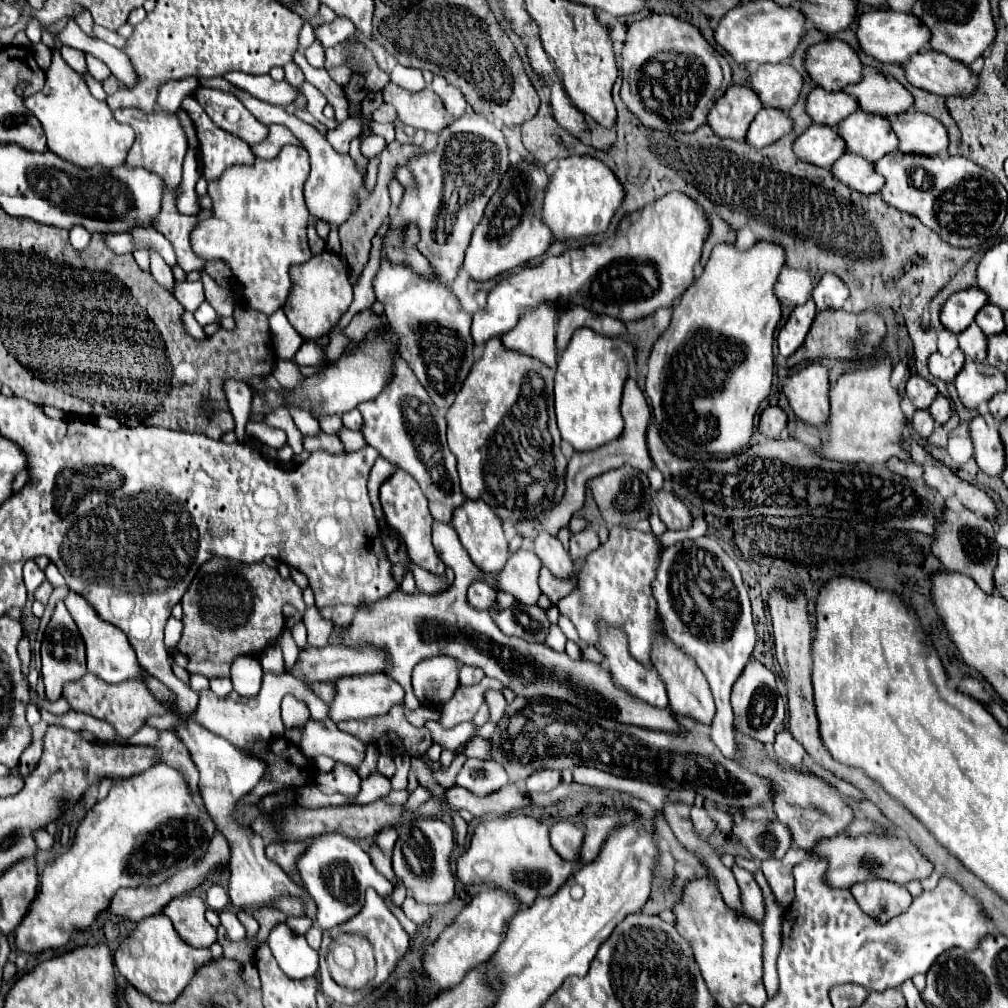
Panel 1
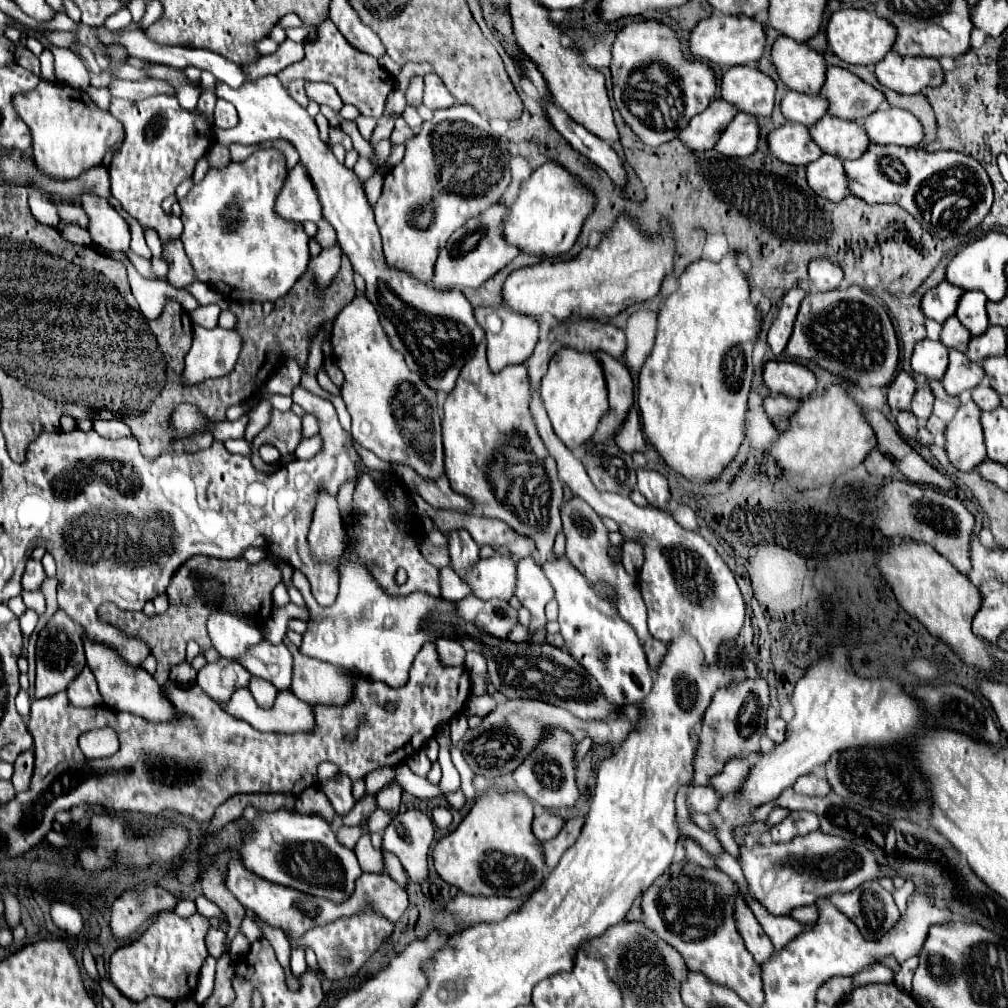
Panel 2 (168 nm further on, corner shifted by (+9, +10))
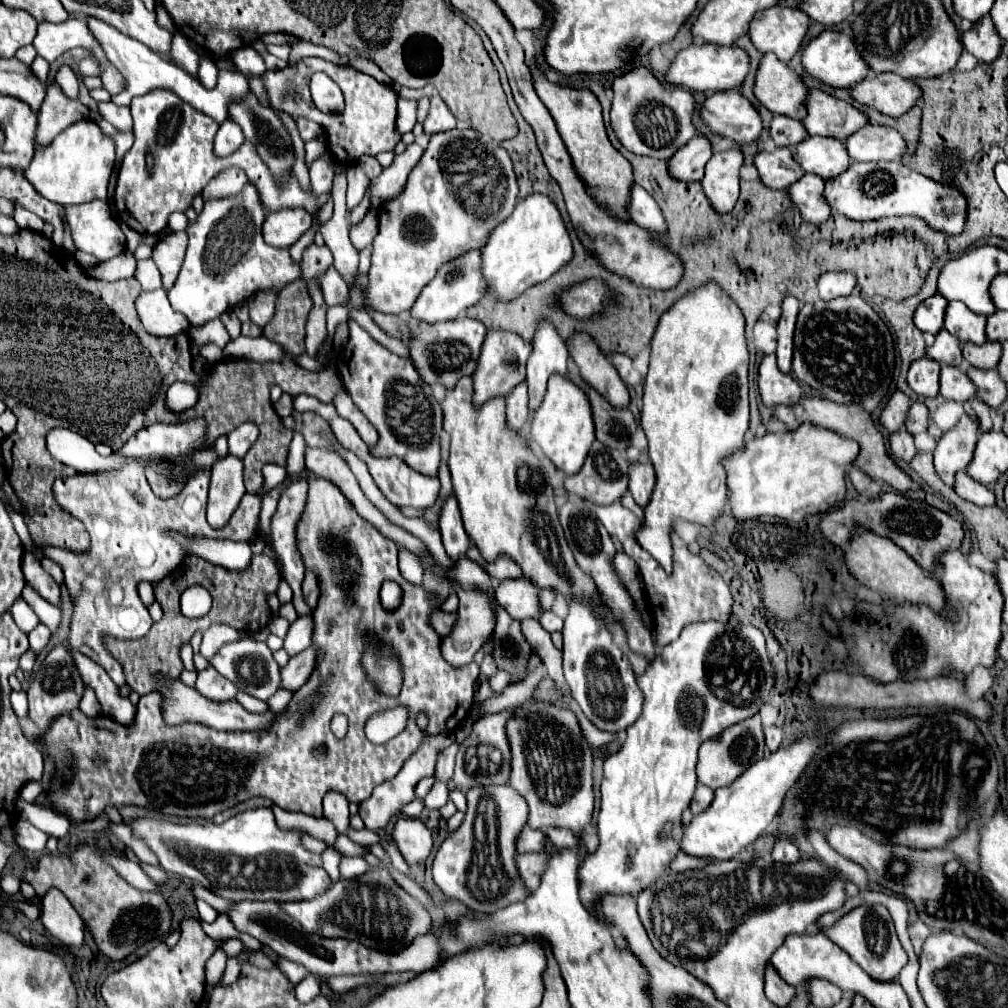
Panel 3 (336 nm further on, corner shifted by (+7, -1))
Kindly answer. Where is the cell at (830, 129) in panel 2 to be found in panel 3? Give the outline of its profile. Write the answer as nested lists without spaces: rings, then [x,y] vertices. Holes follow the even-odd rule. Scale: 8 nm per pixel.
[[[807,136],[793,154],[797,164],[809,174],[817,174],[823,180],[839,176],[847,170],[851,158],[841,140],[825,138],[825,136]]]

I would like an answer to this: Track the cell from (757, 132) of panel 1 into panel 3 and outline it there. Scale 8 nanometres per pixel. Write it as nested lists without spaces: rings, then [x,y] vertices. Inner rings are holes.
[[[737,146],[715,152],[705,166],[701,180],[703,192],[717,214],[731,212],[739,198],[739,168],[743,166],[743,154]]]

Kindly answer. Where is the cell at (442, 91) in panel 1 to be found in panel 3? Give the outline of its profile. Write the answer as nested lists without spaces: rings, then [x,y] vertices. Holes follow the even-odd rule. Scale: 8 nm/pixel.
[[[433,96],[429,116],[423,124],[425,134],[433,136],[437,132],[447,132],[447,130],[453,130],[453,128],[455,128],[455,116],[449,112],[449,108],[445,106],[445,102],[439,96]]]

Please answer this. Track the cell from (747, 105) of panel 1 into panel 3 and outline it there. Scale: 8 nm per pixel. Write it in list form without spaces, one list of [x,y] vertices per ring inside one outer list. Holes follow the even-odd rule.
[[[695,136],[685,148],[667,160],[667,170],[673,180],[697,182],[703,176],[703,168],[711,156],[711,144],[703,136]]]

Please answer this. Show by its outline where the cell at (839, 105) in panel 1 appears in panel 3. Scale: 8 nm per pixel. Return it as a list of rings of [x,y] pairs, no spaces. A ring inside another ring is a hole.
[[[775,116],[771,120],[771,124],[769,124],[769,136],[781,148],[795,148],[801,140],[807,138],[803,122],[787,118],[787,116]]]

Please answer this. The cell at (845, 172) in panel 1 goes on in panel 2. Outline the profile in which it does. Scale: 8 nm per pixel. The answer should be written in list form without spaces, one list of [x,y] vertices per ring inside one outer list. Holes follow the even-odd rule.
[[[823,153],[807,165],[807,181],[817,195],[831,201],[841,201],[847,195],[847,171],[843,169],[843,161],[831,157],[831,153]]]

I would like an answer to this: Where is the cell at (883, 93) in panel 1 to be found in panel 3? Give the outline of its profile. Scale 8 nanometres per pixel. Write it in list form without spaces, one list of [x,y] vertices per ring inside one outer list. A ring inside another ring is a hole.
[[[811,90],[805,98],[807,116],[803,118],[809,136],[827,136],[845,140],[867,124],[867,116],[849,102],[837,100],[821,90]]]

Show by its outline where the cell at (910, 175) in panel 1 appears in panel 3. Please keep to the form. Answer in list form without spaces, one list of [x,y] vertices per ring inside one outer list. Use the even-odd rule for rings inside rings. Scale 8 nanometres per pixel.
[[[901,162],[849,164],[847,172],[827,180],[823,190],[825,202],[849,220],[879,220],[883,216],[919,216],[931,228],[947,234],[961,234],[967,220],[967,200],[955,188],[929,180],[927,176],[903,166]]]

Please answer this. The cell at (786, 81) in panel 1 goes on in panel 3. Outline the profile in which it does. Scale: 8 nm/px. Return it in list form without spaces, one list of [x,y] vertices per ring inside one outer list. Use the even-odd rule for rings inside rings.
[[[739,90],[713,92],[701,104],[701,120],[713,132],[739,146],[757,140],[761,116]]]

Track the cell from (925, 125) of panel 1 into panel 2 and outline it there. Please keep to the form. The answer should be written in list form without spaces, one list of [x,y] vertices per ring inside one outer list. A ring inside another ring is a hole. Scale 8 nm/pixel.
[[[895,107],[875,111],[873,115],[865,117],[863,125],[871,143],[879,145],[915,147],[925,137],[921,121],[913,113]]]

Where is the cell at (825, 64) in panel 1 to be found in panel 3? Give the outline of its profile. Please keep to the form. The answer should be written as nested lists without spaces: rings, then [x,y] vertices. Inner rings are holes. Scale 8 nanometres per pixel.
[[[765,54],[761,58],[753,92],[771,114],[795,120],[805,118],[803,100],[807,96],[807,88],[785,62],[777,60],[777,56]]]

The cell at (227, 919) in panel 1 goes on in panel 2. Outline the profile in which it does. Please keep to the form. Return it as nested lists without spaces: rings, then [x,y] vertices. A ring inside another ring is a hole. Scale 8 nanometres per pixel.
[[[199,897],[199,899],[195,899],[195,903],[197,903],[197,909],[199,909],[199,913],[201,915],[205,915],[205,917],[217,917],[217,919],[221,919],[225,913],[221,911],[221,907],[219,905],[215,905],[213,901],[209,901],[207,897]]]

